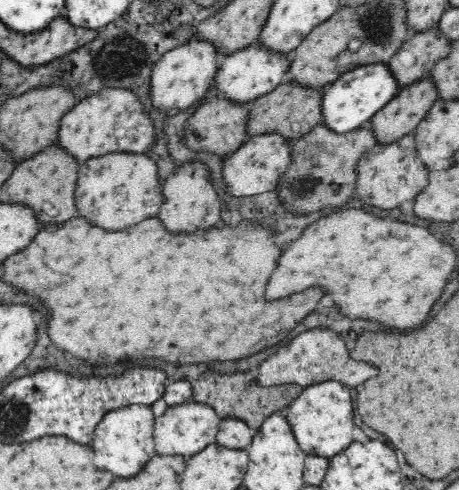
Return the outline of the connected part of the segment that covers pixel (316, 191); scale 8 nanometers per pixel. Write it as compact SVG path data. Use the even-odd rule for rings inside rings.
M322 123L312 128L307 134L292 142L292 161L284 176L278 180L276 190L284 205L291 212L317 212L321 208L343 206L350 197L355 196L357 186L356 166L361 156L378 143L370 125L361 126L349 132L339 134Z

